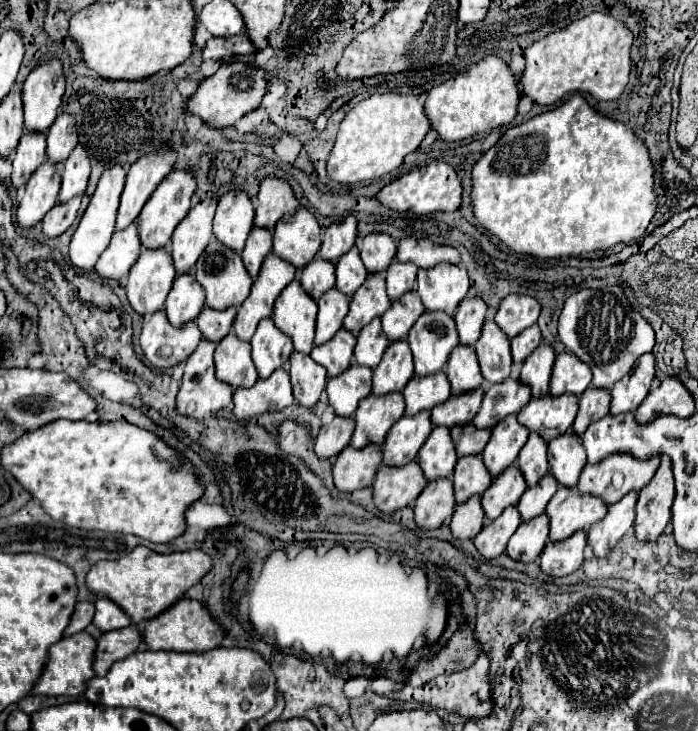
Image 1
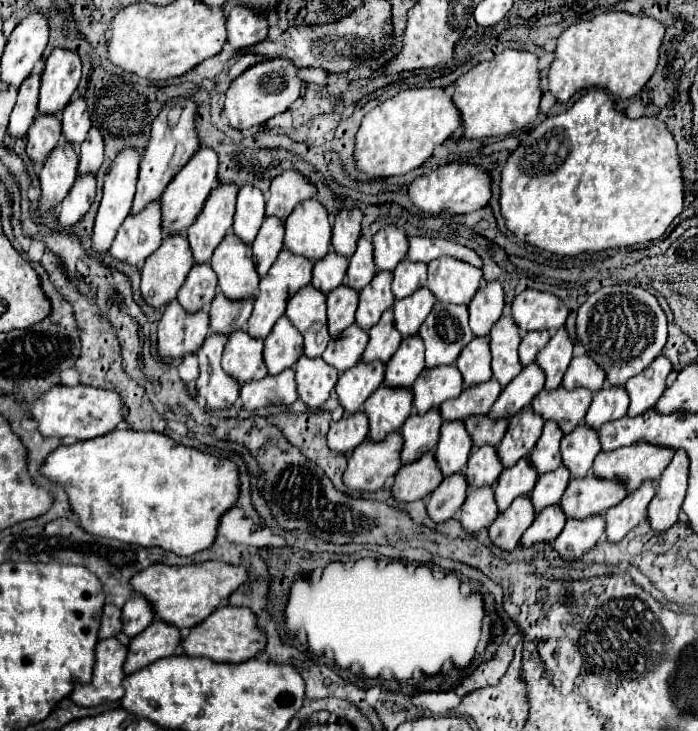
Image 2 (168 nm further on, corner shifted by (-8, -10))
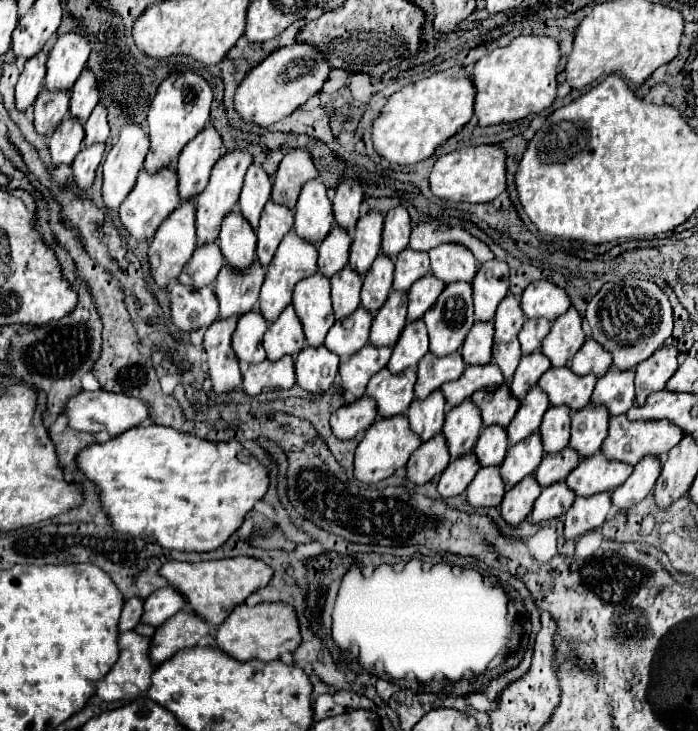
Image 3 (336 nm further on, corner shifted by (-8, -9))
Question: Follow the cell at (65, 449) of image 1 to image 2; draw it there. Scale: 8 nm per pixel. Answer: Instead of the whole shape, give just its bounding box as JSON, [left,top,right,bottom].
[41,429,239,555]

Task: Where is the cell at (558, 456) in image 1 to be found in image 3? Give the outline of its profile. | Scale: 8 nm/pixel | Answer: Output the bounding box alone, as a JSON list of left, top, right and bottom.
[569,404,609,458]

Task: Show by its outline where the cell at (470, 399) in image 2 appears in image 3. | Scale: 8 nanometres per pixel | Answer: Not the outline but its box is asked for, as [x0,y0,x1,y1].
[441,362,505,410]

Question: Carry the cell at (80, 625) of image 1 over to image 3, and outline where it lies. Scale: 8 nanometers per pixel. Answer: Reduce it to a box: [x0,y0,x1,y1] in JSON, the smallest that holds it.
[119,596,143,632]

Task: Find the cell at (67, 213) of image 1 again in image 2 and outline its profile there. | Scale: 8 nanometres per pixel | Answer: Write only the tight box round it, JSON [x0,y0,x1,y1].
[59,177,95,229]

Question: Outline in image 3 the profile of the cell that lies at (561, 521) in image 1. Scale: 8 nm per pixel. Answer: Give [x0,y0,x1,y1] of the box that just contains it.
[567,454,633,496]

